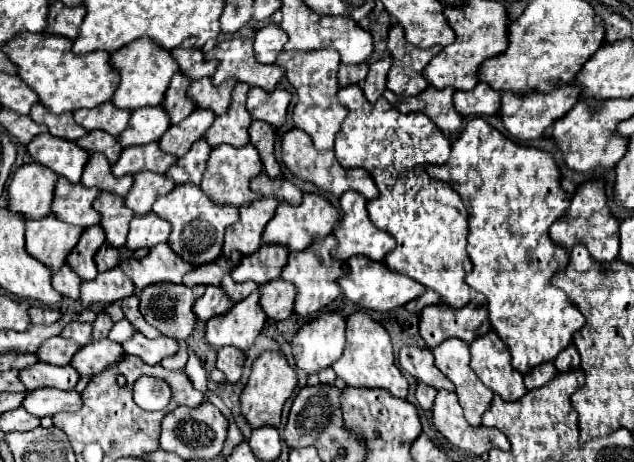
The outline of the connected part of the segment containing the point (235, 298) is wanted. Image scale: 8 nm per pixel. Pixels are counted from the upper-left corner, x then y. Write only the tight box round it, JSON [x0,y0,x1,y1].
[221,274,257,304]

